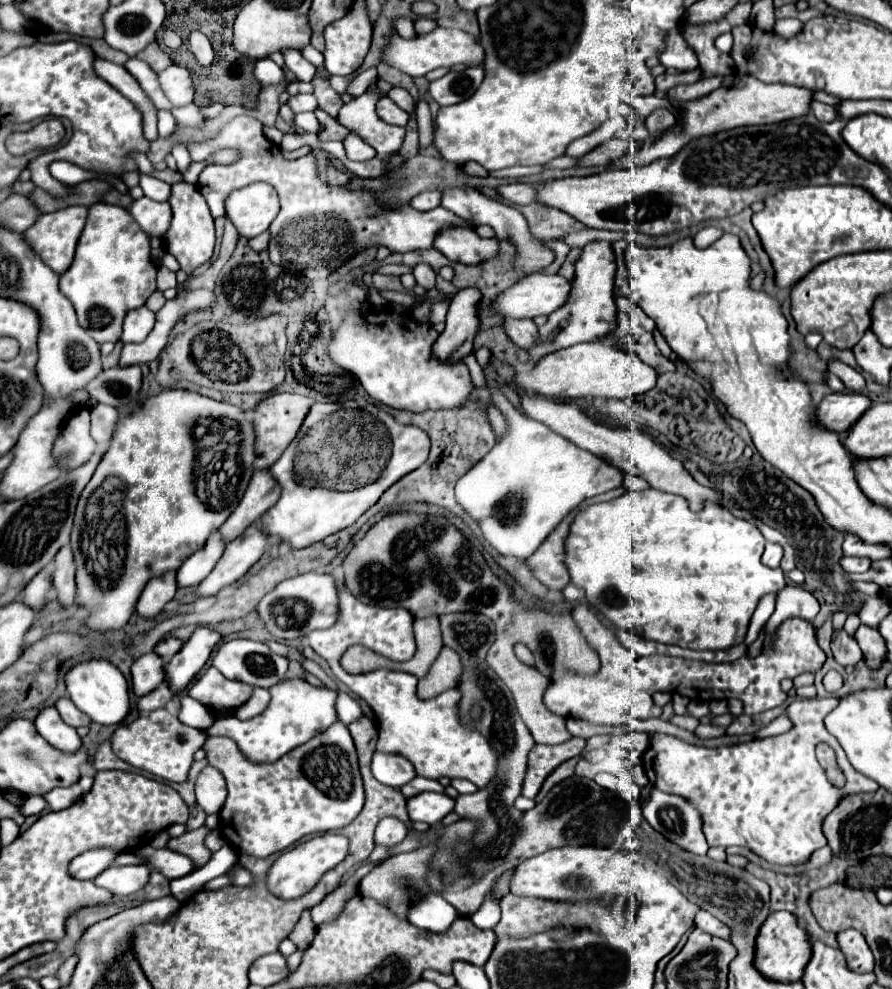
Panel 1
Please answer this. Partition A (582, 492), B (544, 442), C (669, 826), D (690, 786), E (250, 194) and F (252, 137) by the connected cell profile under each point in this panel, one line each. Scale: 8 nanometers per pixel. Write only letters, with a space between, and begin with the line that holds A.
A B
C
D
E
F

